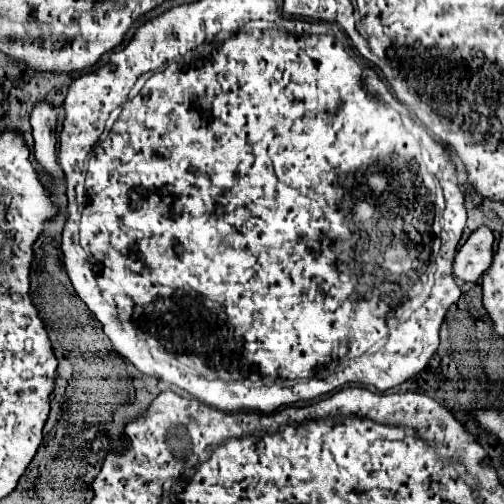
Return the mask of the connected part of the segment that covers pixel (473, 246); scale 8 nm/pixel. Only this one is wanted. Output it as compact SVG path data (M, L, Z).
M487 227L475 229L455 255L453 273L467 283L475 283L493 261L493 231Z

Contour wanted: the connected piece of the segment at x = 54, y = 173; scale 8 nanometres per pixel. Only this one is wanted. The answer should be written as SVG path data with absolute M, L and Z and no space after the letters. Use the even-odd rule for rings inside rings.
M39 103L33 109L31 115L31 127L33 127L33 139L35 139L35 159L45 169L45 173L53 179L63 179L63 171L57 163L57 111L49 103Z

